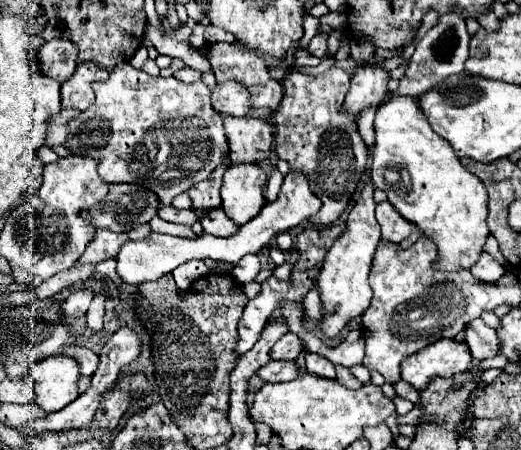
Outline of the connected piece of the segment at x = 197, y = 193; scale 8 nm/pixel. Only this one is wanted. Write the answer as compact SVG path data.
M218 167L218 171L214 173L212 179L192 185L186 193L192 199L192 209L216 209L220 207L220 187L222 187L222 173L226 171L226 167Z

